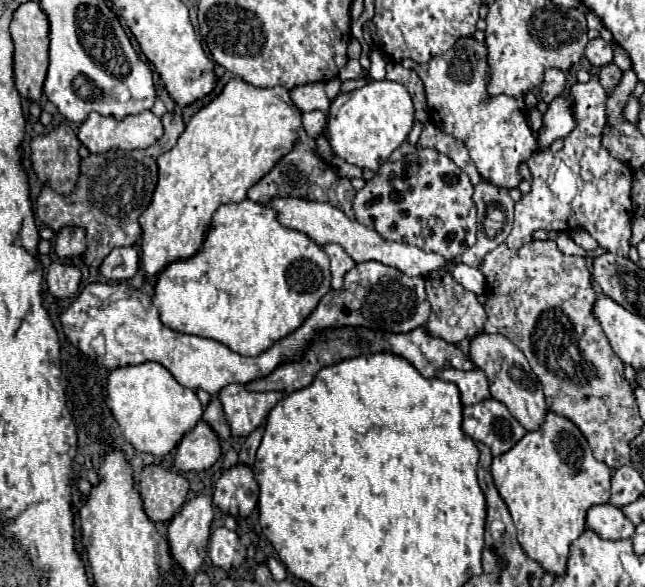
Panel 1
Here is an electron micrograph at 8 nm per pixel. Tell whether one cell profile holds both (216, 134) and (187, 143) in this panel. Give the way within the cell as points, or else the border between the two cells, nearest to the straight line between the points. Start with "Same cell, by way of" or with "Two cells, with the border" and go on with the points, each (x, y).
Same cell, by way of (187, 140)

